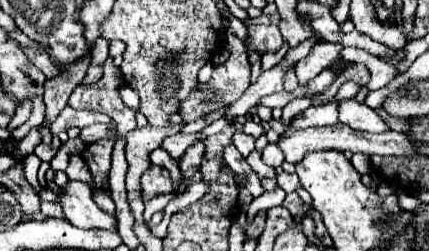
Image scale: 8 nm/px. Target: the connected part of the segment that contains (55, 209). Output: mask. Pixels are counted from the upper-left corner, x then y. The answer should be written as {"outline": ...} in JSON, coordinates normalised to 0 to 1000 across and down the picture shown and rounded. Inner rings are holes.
{"outline":[[[96,801],[93,833],[100,853],[121,869],[152,873],[145,825],[138,805]]]}

